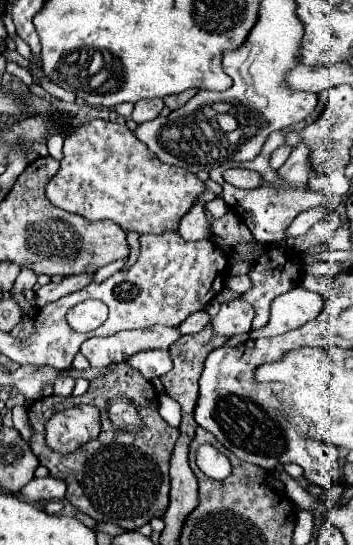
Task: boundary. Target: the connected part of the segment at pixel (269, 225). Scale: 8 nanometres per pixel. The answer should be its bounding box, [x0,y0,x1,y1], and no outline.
[210,166,326,244]

